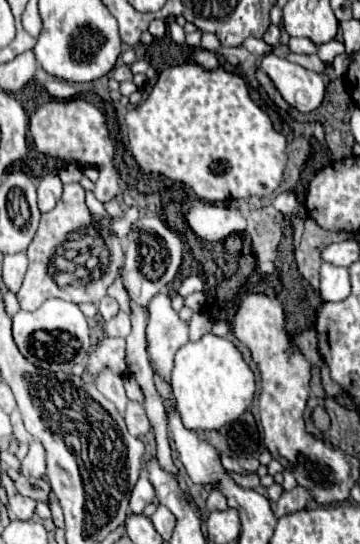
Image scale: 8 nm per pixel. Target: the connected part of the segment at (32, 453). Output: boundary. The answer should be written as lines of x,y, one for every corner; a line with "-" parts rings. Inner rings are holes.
39,441
31,443
29,453
21,463
21,471
23,471
23,475
29,475
29,477
45,475
45,449

